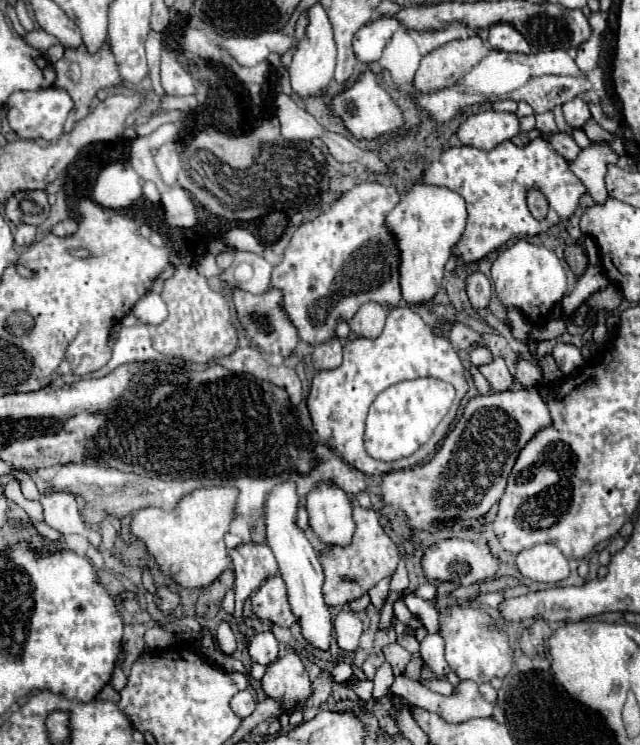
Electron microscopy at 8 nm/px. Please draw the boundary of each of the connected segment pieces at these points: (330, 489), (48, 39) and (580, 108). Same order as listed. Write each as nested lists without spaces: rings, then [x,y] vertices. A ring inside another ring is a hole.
[[[330,483],[316,485],[306,497],[308,523],[324,545],[346,547],[354,535],[352,505],[344,491]]]
[[[40,29],[34,31],[34,33],[28,33],[24,39],[26,39],[28,45],[36,47],[38,51],[46,51],[48,47],[56,45],[56,39],[54,39],[50,33],[44,33],[44,31],[40,31]]]
[[[576,97],[574,101],[566,101],[566,105],[562,105],[562,111],[564,111],[566,123],[570,127],[582,127],[586,123],[586,119],[590,117],[588,105],[580,97]]]

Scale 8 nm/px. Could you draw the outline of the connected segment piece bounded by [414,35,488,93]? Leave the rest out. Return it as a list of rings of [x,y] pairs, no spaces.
[[[478,35],[450,41],[428,55],[424,55],[416,75],[414,87],[420,93],[434,93],[452,87],[464,73],[468,73],[484,55],[486,47]]]

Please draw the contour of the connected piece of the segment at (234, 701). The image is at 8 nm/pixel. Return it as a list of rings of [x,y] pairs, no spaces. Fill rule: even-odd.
[[[244,689],[242,693],[236,693],[230,699],[230,707],[238,717],[248,717],[254,711],[254,705],[256,705],[256,701],[248,689]]]

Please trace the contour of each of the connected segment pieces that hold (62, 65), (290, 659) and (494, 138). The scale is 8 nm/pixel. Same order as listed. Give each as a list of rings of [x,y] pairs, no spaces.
[[[84,45],[76,47],[76,49],[68,49],[68,47],[66,47],[62,59],[60,59],[58,63],[54,63],[52,67],[54,67],[54,71],[56,71],[56,81],[54,81],[54,85],[66,89],[66,91],[70,93],[70,97],[74,99],[74,109],[72,109],[72,113],[70,113],[66,125],[64,125],[64,131],[66,131],[66,133],[74,127],[74,123],[78,123],[80,119],[84,119],[84,117],[88,115],[88,107],[90,107],[92,99],[96,97],[96,91],[98,91],[98,89],[110,87],[110,85],[120,85],[120,83],[122,83],[120,73],[118,73],[116,63],[114,63],[114,55],[112,55],[112,51],[106,49],[106,47],[100,49],[100,51],[94,53],[94,55],[90,55]]]
[[[288,653],[266,669],[262,689],[286,711],[292,711],[312,695],[312,681],[300,657],[296,653]]]
[[[494,109],[470,115],[458,127],[458,139],[462,145],[490,151],[496,145],[516,137],[520,133],[518,117],[514,113],[498,113]]]

